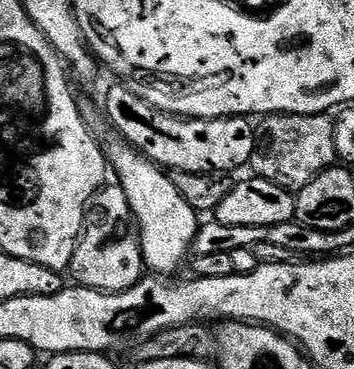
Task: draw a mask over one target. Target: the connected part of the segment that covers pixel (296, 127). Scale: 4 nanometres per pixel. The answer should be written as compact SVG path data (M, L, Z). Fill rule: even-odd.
M332 113L323 114L270 114L260 119L255 133L257 143L253 145L253 154L249 158L248 169L254 175L271 184L279 184L279 188L296 192L302 190L315 176L319 176L338 161L335 152L335 134L333 124L335 118Z

